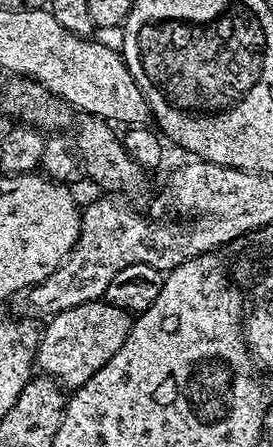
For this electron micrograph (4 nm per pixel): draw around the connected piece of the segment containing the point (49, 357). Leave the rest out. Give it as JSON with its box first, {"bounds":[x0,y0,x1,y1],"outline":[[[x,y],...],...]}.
{"bounds":[38,299,132,386],"outline":[[[103,299],[81,303],[78,307],[69,307],[54,314],[39,339],[38,368],[58,379],[64,386],[85,384],[92,375],[101,371],[101,367],[105,367],[105,363],[109,363],[109,359],[113,359],[113,355],[117,355],[117,351],[121,351],[131,330],[132,320],[128,310],[118,309]]]}

